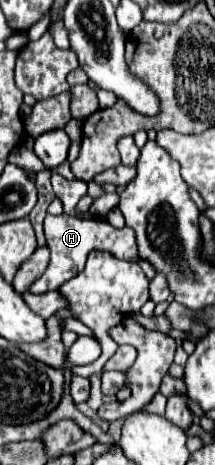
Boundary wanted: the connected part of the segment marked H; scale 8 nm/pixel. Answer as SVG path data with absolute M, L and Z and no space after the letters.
M48 214L44 220L44 234L46 234L46 246L50 248L50 264L46 272L32 282L30 290L34 294L58 290L58 286L62 286L64 282L80 274L90 250L110 252L118 260L126 260L126 262L142 262L142 258L138 256L138 244L136 244L134 230L130 226L114 228L104 218L98 220L98 218L76 218L70 214L60 214L60 216Z

